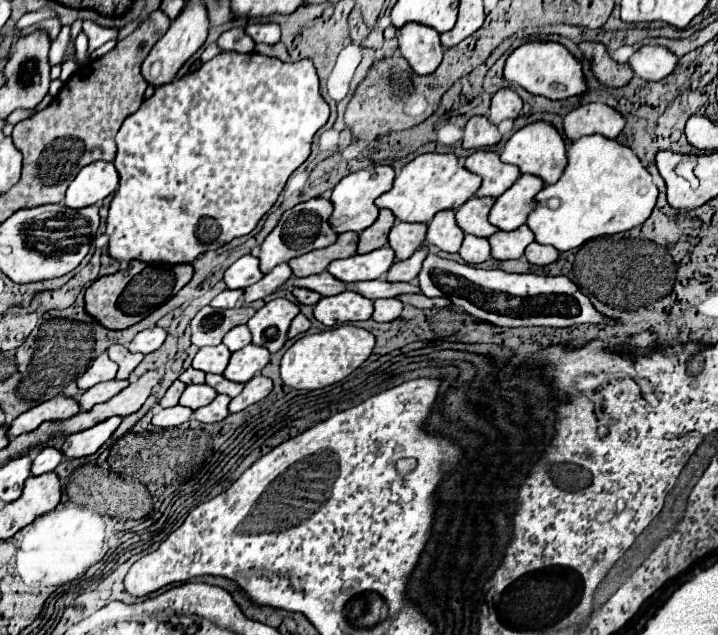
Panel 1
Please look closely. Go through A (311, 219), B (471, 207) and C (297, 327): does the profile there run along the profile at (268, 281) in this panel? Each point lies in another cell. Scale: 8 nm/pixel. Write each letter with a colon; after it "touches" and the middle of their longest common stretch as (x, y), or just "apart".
A: touches (275, 266)
B: apart
C: apart

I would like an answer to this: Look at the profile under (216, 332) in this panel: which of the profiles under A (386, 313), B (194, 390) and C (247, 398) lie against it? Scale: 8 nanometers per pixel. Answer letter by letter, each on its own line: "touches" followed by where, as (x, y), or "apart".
A: apart
B: apart
C: apart

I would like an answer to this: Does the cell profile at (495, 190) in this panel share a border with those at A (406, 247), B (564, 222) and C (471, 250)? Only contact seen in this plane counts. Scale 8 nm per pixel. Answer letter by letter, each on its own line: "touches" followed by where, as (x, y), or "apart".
A: apart
B: apart
C: apart

